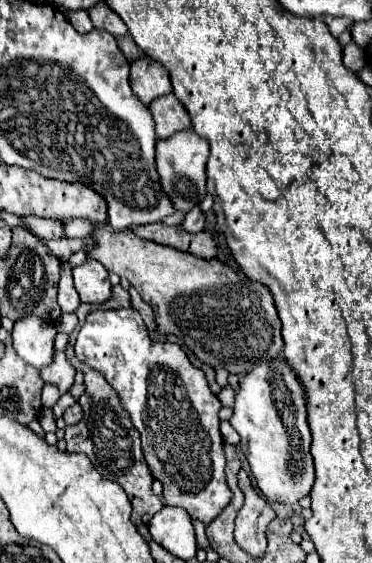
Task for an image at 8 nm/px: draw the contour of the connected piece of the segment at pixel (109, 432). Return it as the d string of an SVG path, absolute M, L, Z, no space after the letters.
M75 332L69 338L67 358L71 360L71 364L75 368L79 368L85 374L87 390L79 398L79 404L83 406L83 412L85 412L83 420L73 424L73 426L65 426L67 452L87 454L89 460L93 462L93 466L103 474L103 478L107 478L111 482L117 482L129 494L129 500L133 504L131 522L133 524L149 524L153 514L157 514L163 508L163 502L161 502L159 496L155 496L151 492L153 476L147 468L147 462L145 462L141 446L139 446L139 432L131 424L129 414L119 406L119 398L117 398L115 390L111 390L111 386L107 384L103 374L99 374L91 366L83 364L81 360L77 360L77 356L73 352L73 344L75 344Z

